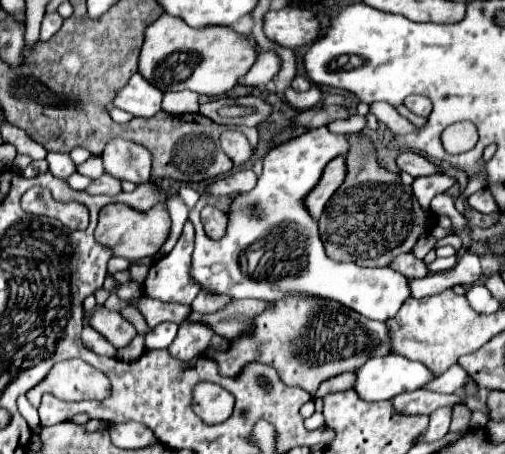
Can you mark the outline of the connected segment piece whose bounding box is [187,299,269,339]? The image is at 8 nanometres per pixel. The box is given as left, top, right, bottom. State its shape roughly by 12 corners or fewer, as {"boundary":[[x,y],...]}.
{"boundary":[[231,301],[227,307],[187,323],[203,323],[225,339],[237,339],[267,301]]}

